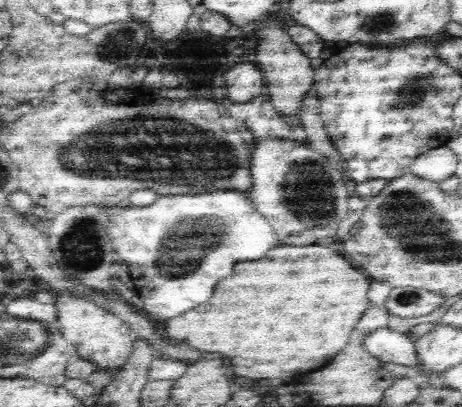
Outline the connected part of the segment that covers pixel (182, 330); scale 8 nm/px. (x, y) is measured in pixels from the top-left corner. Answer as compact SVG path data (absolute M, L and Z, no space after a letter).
M278 245L278 249L270 249L270 257L262 257L260 261L238 263L236 269L234 269L234 277L218 283L218 289L214 291L214 295L212 295L212 299L208 303L192 309L190 313L184 313L182 317L166 321L166 331L164 333L168 335L167 339L184 341L192 349L206 351L206 353L220 353L222 357L228 357L232 361L234 373L238 377L244 377L244 379L274 379L276 377L276 379L286 379L288 381L288 379L292 379L296 375L302 375L302 373L308 373L308 371L324 367L328 361L332 361L348 345L348 339L350 339L354 327L358 325L360 317L370 307L370 303L368 303L368 289L370 289L368 277L364 277L360 271L352 269L352 265L348 265L348 261L342 255L338 255L334 249L328 249L324 245L302 245L302 247Z

